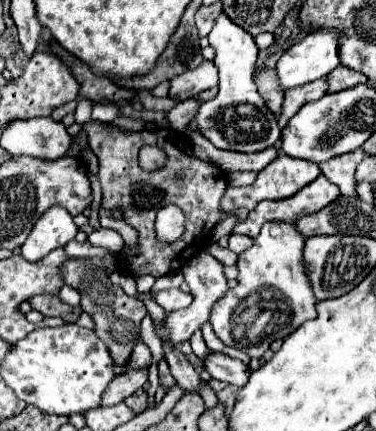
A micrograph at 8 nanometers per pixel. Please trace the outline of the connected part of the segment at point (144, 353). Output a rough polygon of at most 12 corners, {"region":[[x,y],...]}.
{"region":[[143,341],[133,349],[129,367],[115,367],[117,373],[151,365],[151,349]]}

